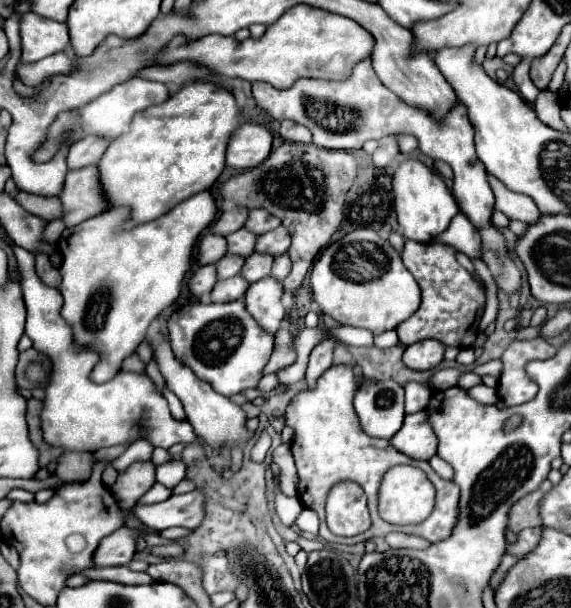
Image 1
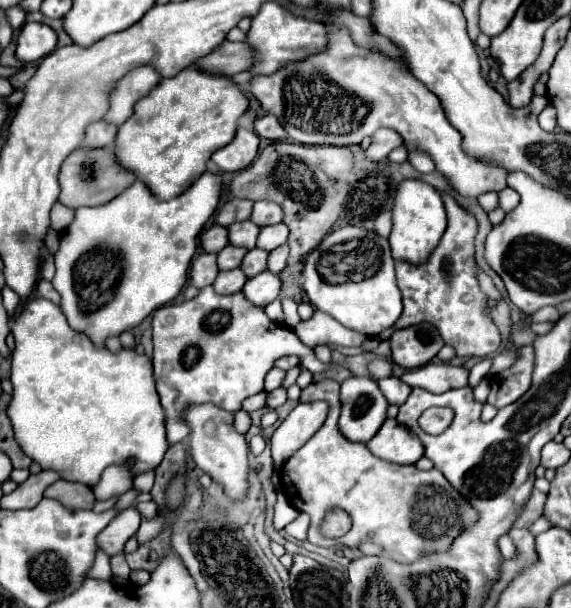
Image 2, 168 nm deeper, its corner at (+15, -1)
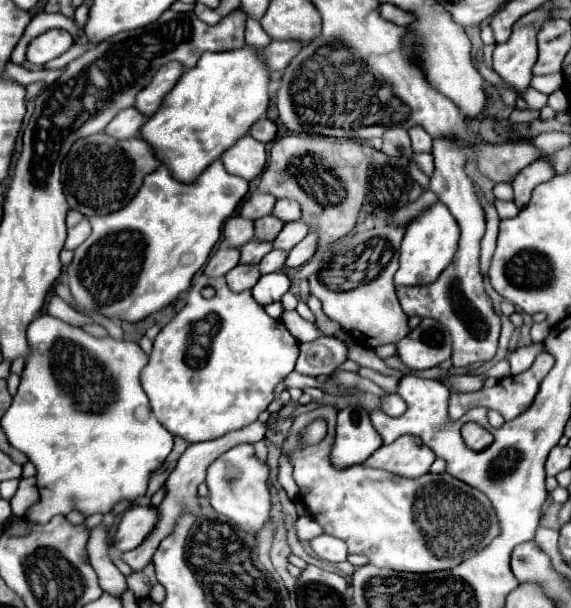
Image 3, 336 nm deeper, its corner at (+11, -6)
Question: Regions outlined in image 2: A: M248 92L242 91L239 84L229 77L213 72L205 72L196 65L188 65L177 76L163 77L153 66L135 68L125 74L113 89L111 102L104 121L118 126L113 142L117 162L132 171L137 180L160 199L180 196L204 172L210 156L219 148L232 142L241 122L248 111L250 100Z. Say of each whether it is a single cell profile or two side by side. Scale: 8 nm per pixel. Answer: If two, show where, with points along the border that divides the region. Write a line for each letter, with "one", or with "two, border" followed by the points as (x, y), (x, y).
A: two, border (163, 77), (134, 105), (133, 111), (118, 127)

